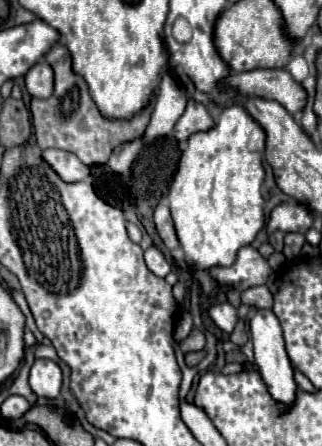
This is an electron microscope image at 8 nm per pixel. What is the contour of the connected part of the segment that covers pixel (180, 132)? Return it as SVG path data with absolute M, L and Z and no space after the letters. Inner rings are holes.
M189 99L187 103L187 109L185 113L181 115L181 119L177 121L175 129L173 129L173 135L179 143L187 141L193 133L199 133L199 131L209 131L211 127L215 127L215 119L211 117L211 113L197 101Z

